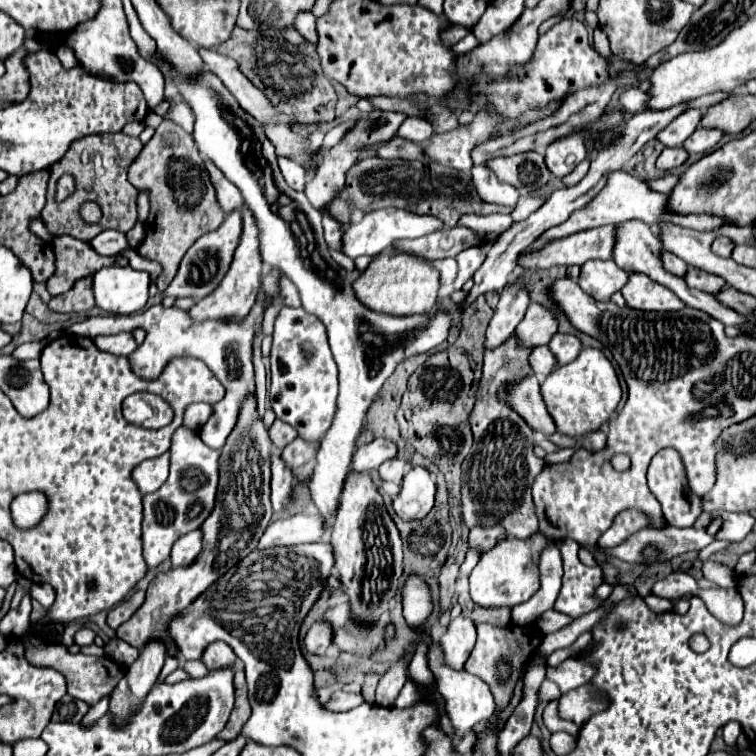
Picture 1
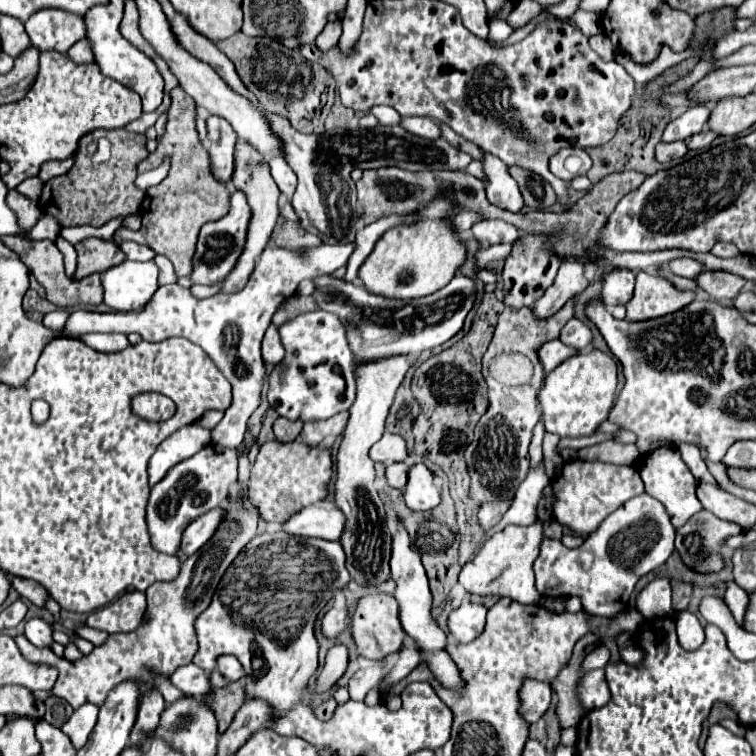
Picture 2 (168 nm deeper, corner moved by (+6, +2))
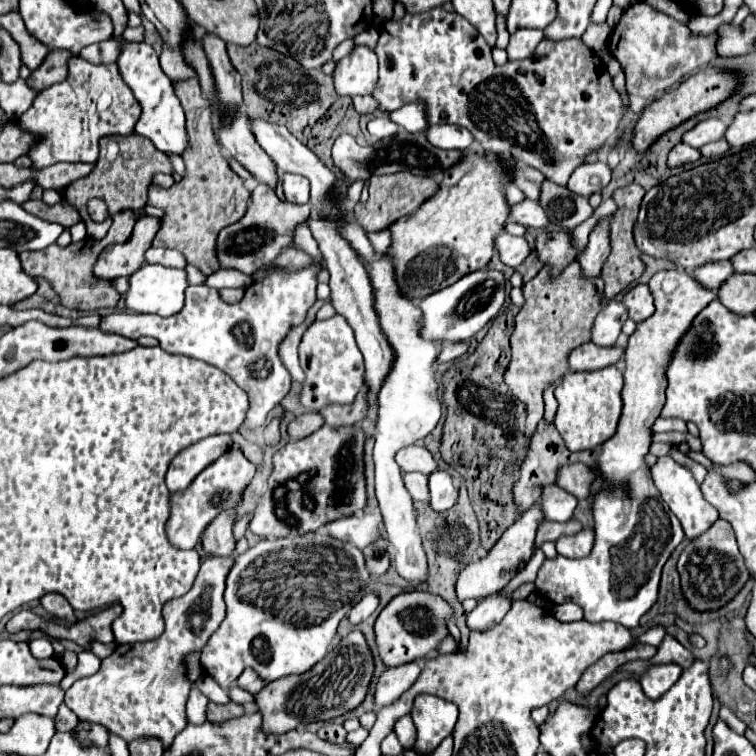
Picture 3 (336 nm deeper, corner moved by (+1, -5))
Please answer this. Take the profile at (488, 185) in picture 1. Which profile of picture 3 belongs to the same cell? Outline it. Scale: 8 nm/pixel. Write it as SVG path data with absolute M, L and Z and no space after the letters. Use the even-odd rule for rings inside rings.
M523 200L521 204L511 206L509 220L523 226L531 226L531 228L541 228L541 230L549 226L549 218L545 210L541 208L539 202L533 202L533 200Z

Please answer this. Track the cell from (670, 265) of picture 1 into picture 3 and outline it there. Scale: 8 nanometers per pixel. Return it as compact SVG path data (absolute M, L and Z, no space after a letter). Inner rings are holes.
M727 260L727 262L711 262L711 264L705 264L703 268L697 268L693 272L693 276L701 282L701 284L707 284L707 288L711 290L719 290L721 284L731 276L735 274L735 268L733 264Z

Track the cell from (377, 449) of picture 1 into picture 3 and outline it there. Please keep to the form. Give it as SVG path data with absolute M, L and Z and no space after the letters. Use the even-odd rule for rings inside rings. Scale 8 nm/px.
M411 446L411 448L403 448L397 452L395 456L397 464L401 466L403 472L421 472L421 474L431 474L439 468L437 460L433 458L433 454L423 448L423 446Z

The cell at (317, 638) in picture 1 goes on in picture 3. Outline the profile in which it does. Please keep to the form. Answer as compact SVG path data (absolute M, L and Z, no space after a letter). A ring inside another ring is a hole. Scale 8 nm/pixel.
M367 592L363 596L363 600L353 606L353 610L349 614L351 624L361 624L365 618L369 618L377 610L377 606L379 606L379 596L375 592Z

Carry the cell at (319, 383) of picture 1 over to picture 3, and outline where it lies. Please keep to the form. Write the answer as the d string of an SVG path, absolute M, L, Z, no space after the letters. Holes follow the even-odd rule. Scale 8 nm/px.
M335 314L333 318L323 322L317 320L309 326L299 346L299 358L301 358L301 368L307 374L307 382L303 384L301 392L301 404L305 408L321 410L325 404L331 402L351 404L351 400L355 400L357 392L363 386L365 366L363 366L363 354L355 344L353 330L341 314Z

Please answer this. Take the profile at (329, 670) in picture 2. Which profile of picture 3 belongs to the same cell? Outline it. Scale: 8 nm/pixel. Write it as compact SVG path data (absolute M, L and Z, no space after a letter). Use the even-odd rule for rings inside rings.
M359 630L349 632L347 642L345 644L339 642L335 648L331 648L327 656L311 670L273 680L255 696L255 704L263 712L263 730L283 734L295 730L297 726L335 720L355 710L367 696L373 670L375 670L373 654L367 646L363 632Z

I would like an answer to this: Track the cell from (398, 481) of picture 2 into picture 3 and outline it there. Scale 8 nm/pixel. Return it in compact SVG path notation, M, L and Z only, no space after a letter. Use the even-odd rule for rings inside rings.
M405 474L405 488L409 490L411 498L417 502L429 502L429 488L427 488L427 476L425 474Z

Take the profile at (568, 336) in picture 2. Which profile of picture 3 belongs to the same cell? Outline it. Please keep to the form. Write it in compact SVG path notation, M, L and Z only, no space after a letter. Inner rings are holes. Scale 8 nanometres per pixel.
M611 300L609 306L603 308L595 320L593 342L599 346L615 344L625 320L627 320L627 306L621 300Z

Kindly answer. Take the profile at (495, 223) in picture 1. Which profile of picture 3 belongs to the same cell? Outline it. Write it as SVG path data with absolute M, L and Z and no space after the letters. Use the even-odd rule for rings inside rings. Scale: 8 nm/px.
M507 232L499 234L499 240L495 242L497 246L497 252L501 256L501 262L505 266L511 266L513 270L517 266L521 266L525 262L525 258L531 254L531 246L527 244L525 238L517 238L517 236L511 236Z

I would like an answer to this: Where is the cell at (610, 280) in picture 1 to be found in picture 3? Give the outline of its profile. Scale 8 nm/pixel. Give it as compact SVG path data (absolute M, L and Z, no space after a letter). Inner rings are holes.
M637 284L633 290L629 290L625 294L623 302L629 308L629 318L635 320L635 322L647 320L655 312L653 296L651 296L651 292L649 292L649 288L645 284Z

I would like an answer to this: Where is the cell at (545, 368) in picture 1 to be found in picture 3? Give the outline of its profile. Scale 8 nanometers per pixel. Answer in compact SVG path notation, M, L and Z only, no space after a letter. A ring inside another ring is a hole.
M593 342L583 344L583 348L575 348L575 352L571 352L571 370L599 370L599 368L607 368L617 364L625 354L625 346L623 344L615 344L615 346L607 346L601 348Z

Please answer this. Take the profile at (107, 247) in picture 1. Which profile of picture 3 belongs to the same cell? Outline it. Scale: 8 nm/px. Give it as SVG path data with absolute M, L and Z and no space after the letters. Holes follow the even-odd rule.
M149 248L145 254L149 264L161 264L161 266L173 266L173 268L185 268L187 260L181 252L171 248Z

